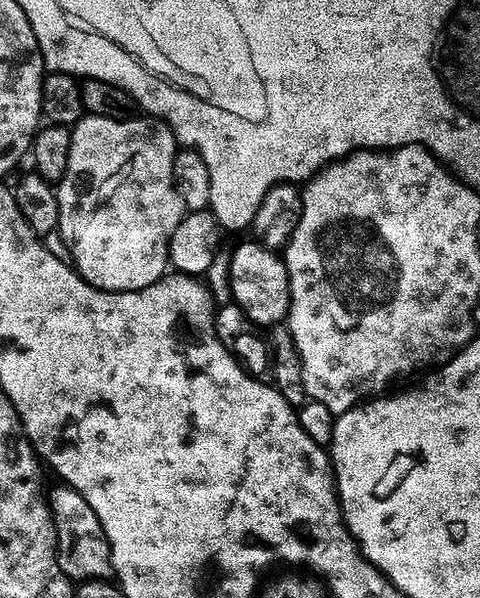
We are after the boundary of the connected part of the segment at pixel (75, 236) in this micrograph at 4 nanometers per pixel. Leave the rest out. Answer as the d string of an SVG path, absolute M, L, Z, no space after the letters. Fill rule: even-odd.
M87 113L80 116L78 122L71 128L72 140L70 141L70 161L66 161L66 173L58 181L56 196L58 197L58 217L60 218L59 233L66 241L66 245L72 254L71 266L90 285L94 285L103 291L133 291L142 289L146 285L154 285L169 270L168 242L178 229L178 225L184 220L186 208L182 197L178 197L176 186L172 180L174 173L174 157L178 150L178 144L174 133L167 123L155 117L129 117L127 119L115 119L114 117L98 117Z

